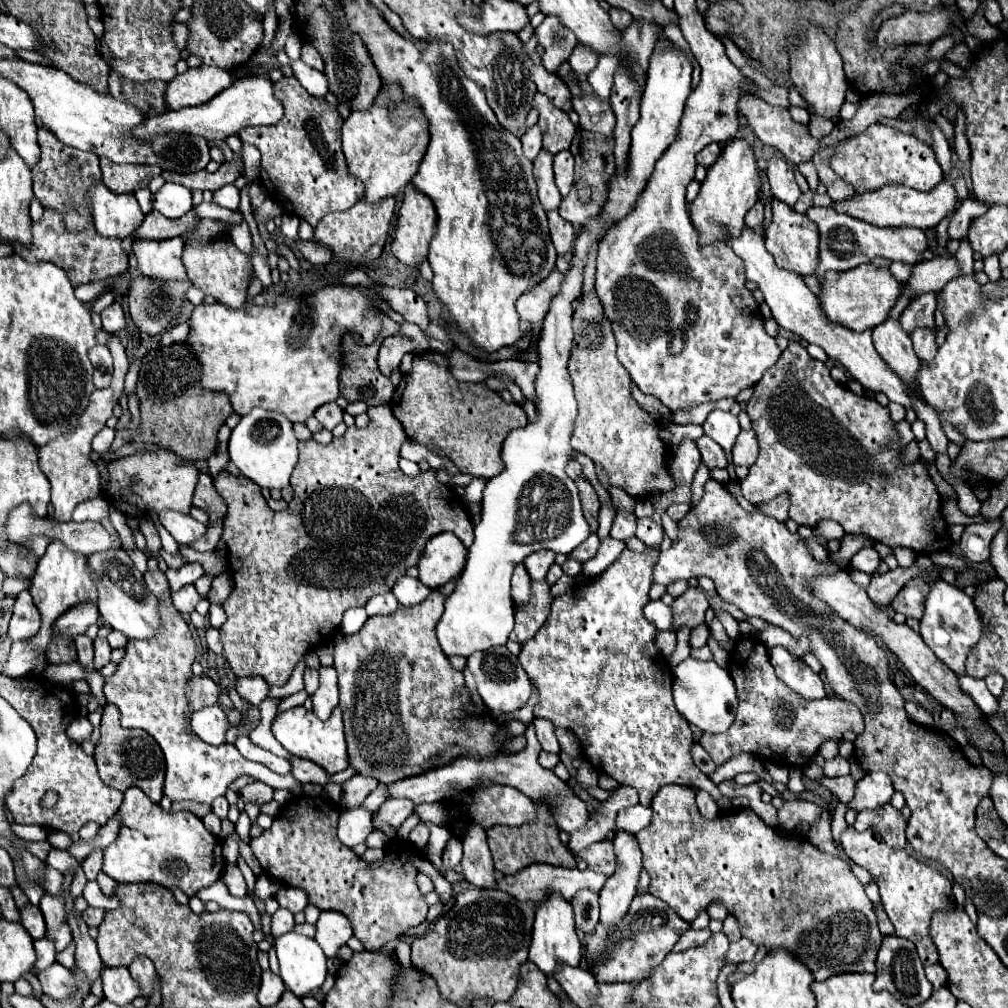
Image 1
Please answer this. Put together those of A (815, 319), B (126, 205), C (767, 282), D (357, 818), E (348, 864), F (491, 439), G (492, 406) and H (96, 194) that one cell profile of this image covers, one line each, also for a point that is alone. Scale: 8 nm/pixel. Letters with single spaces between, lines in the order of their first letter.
A C
B H
D
E
F G

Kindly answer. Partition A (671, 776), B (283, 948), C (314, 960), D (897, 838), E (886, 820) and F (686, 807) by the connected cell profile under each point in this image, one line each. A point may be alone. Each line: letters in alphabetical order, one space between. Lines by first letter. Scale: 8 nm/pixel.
A
B C
D E
F

